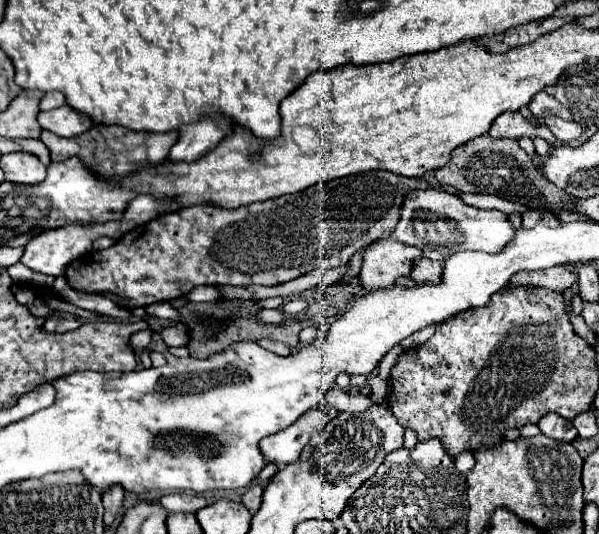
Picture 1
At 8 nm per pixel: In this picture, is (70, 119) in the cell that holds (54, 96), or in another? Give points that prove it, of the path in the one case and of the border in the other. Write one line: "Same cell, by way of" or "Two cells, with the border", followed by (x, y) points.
Two cells, with the border (40, 112), (56, 109), (57, 107), (66, 104)

